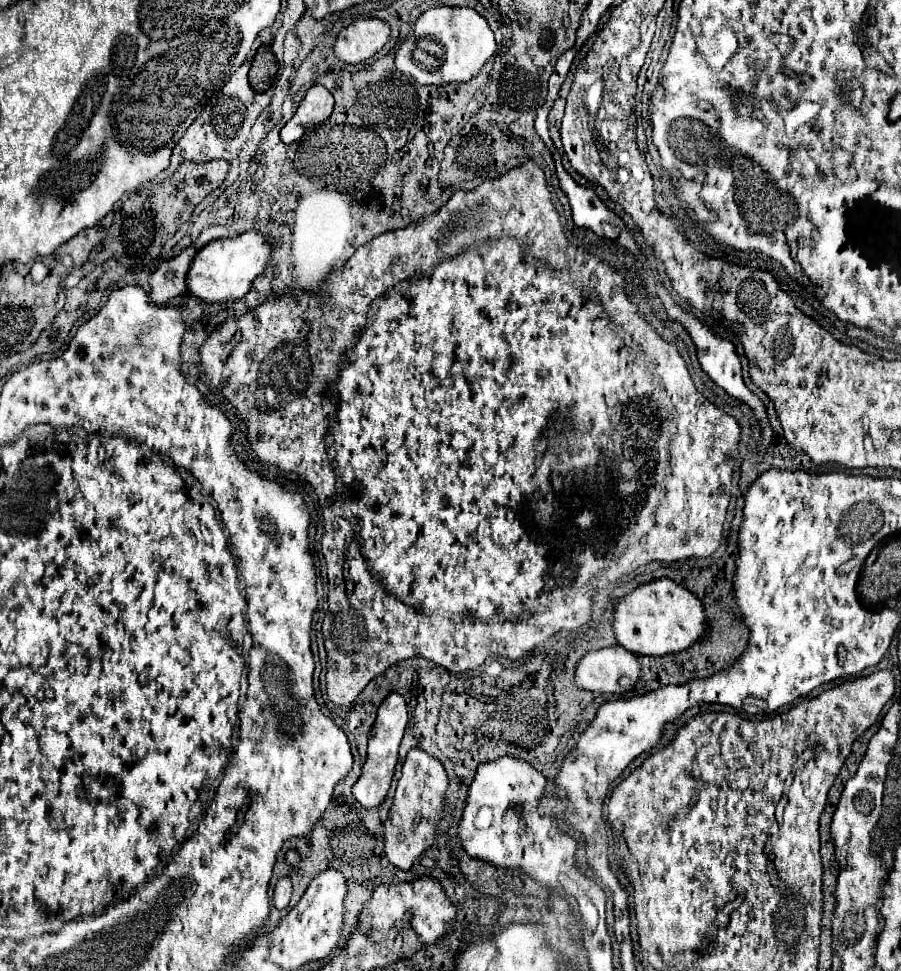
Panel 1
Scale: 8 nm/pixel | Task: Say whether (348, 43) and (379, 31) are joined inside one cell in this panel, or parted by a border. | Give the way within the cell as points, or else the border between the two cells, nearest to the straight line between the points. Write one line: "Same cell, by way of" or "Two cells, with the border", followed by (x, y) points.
Same cell, by way of (365, 38)

